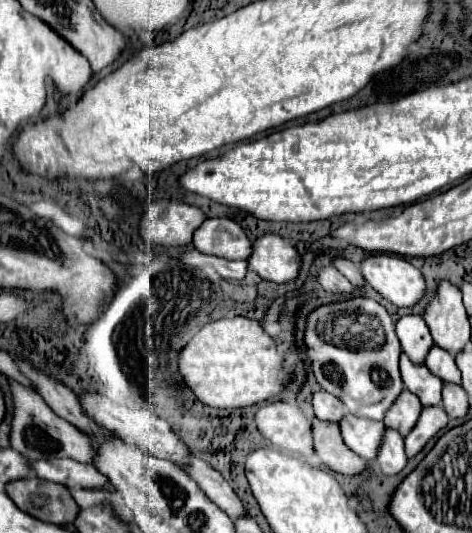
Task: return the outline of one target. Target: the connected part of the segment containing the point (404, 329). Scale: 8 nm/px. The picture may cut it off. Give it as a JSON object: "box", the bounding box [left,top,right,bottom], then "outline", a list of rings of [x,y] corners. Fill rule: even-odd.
{"box":[397,315,433,365],"outline":[[[405,315],[397,321],[397,337],[401,341],[403,353],[417,365],[425,363],[427,351],[433,347],[433,339],[423,317]]]}

